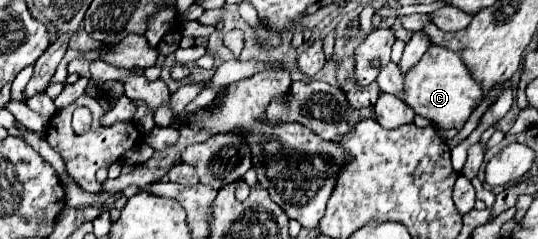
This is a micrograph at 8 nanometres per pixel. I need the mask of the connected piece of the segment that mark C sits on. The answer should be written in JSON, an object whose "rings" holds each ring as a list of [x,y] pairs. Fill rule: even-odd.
{"rings":[[[432,44],[422,56],[420,64],[414,64],[404,78],[404,96],[402,100],[420,116],[436,122],[440,128],[460,130],[470,114],[482,102],[482,86],[470,76],[466,64],[462,64],[462,52],[454,52]]]}

